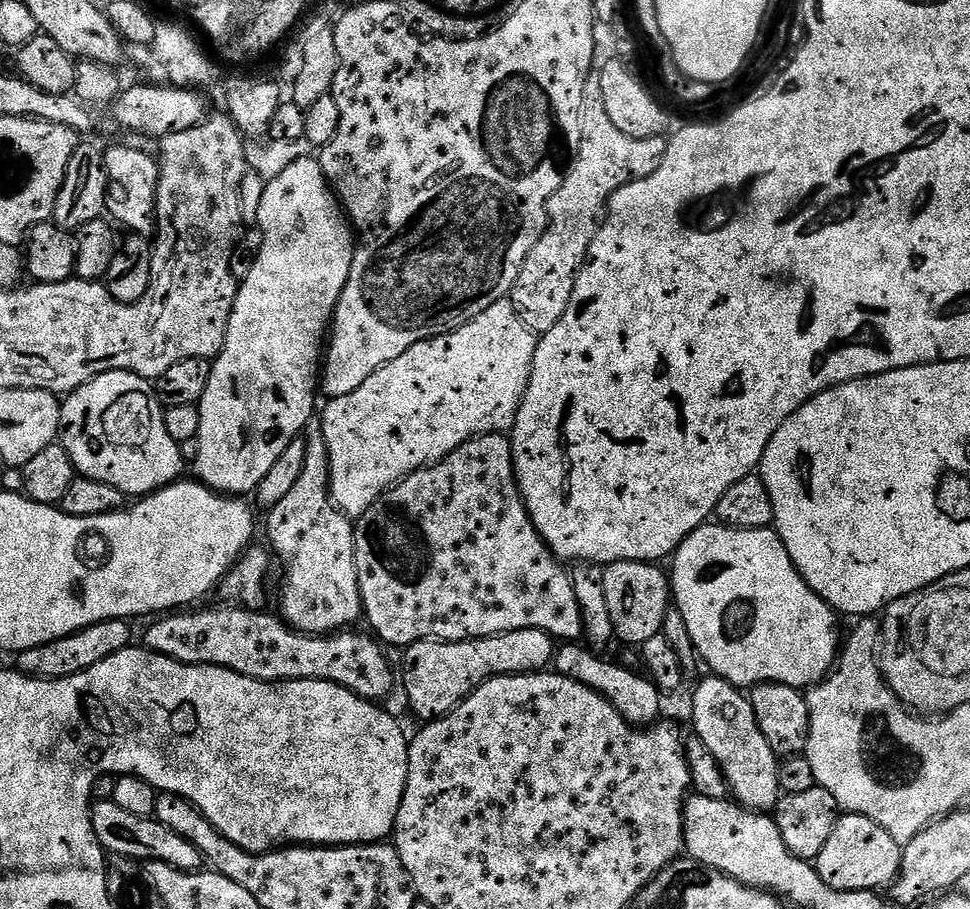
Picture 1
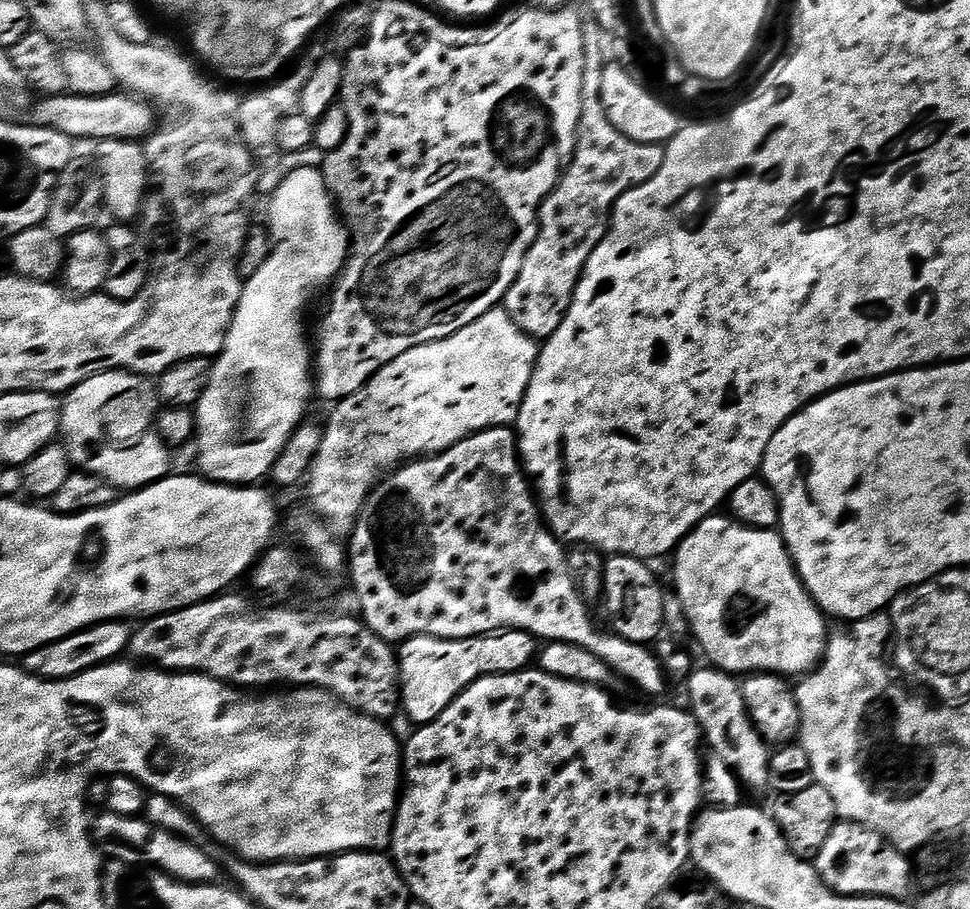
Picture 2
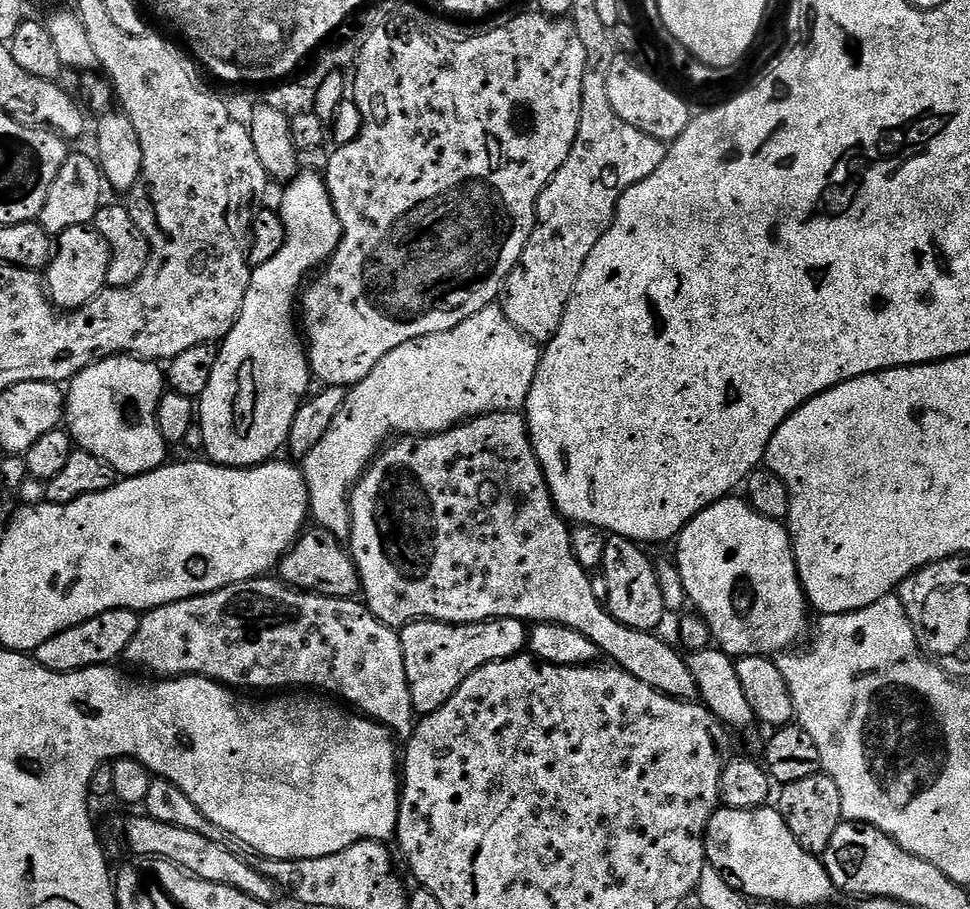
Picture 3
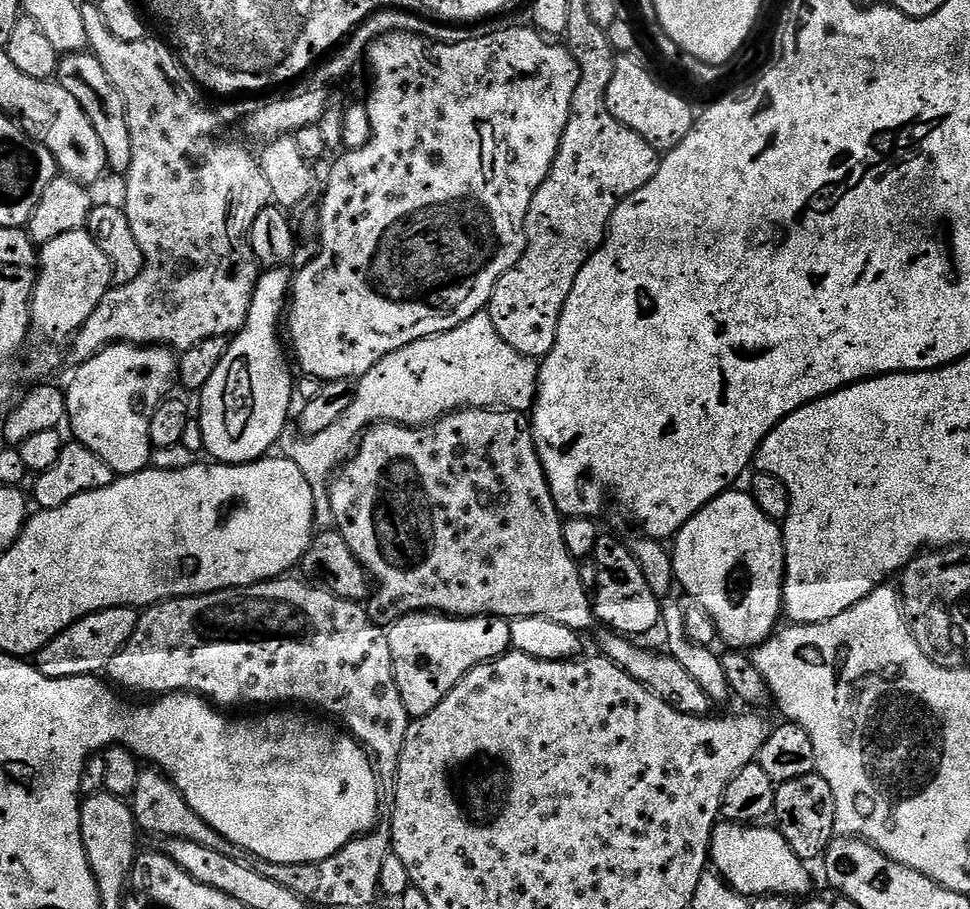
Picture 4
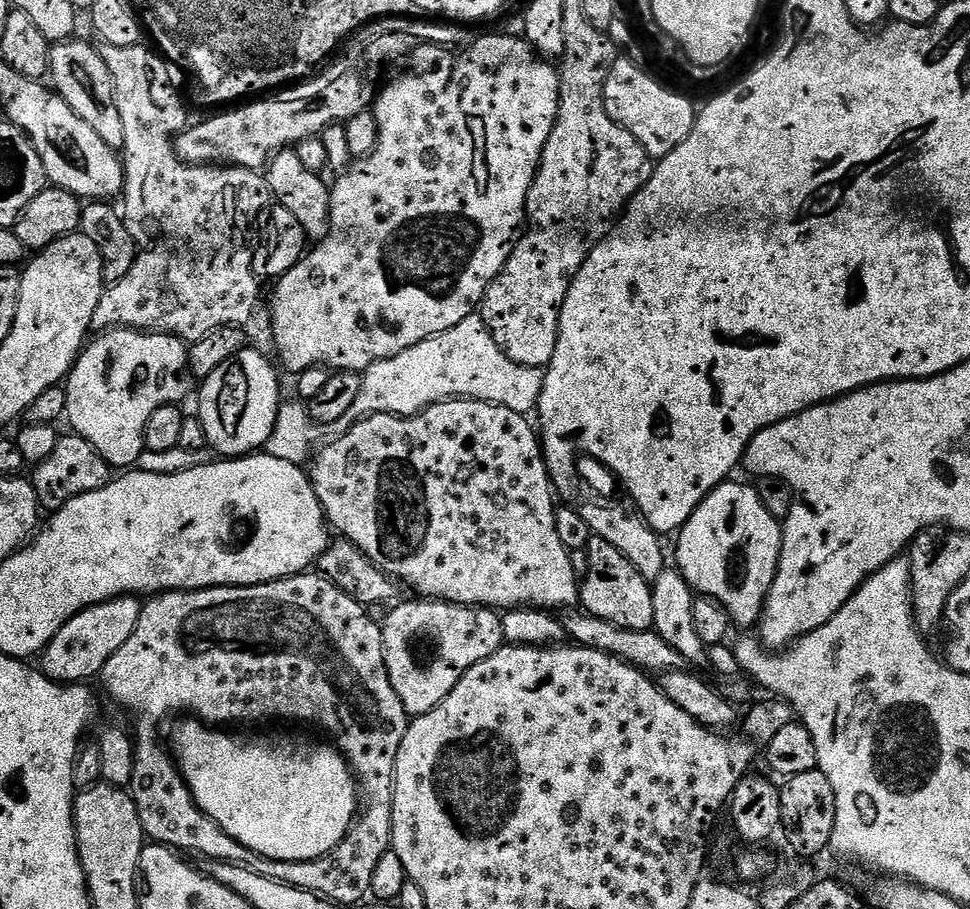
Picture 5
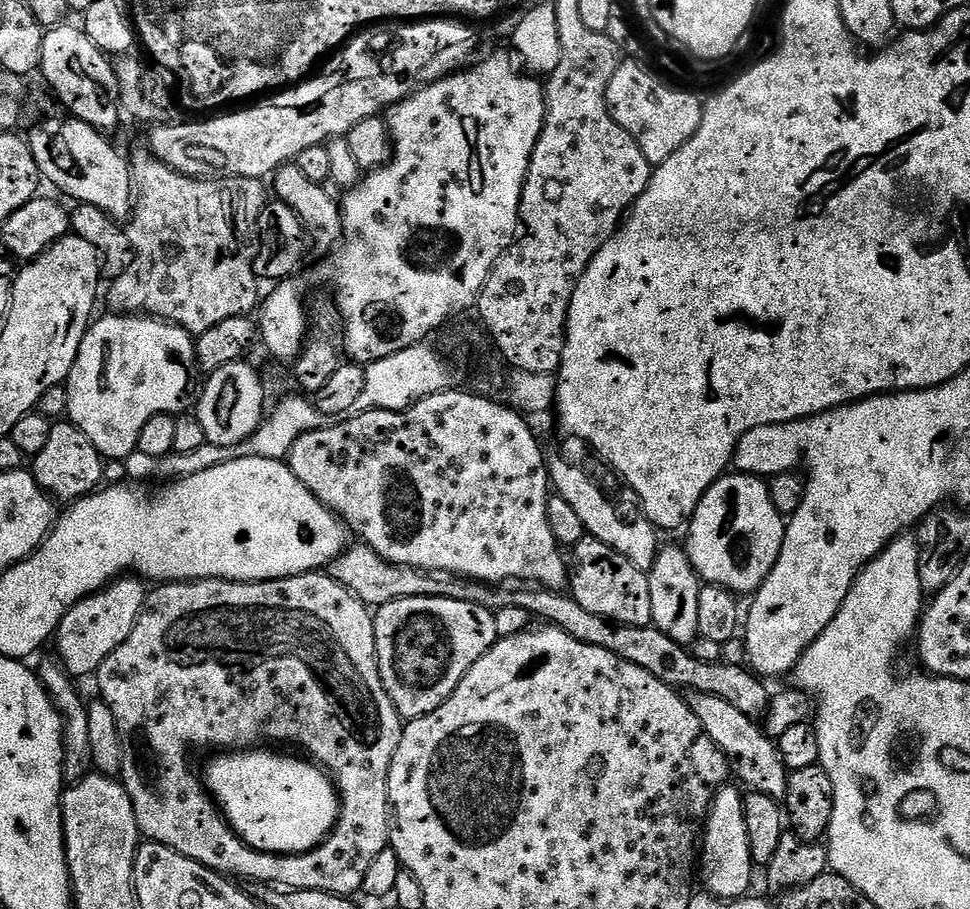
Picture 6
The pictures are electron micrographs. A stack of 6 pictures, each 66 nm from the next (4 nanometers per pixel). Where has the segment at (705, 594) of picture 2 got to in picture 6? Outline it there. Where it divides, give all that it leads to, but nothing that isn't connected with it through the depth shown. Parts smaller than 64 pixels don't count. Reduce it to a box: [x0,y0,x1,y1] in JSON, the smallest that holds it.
[686,474,785,594]

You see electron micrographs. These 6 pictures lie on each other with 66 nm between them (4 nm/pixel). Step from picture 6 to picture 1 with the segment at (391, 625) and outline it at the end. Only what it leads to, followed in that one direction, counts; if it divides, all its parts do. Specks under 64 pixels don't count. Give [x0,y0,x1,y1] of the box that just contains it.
[404,628,557,722]

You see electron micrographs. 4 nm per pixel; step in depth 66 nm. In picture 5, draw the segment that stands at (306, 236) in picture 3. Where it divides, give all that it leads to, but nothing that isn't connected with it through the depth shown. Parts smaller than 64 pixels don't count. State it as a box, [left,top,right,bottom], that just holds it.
[200,348,280,459]

